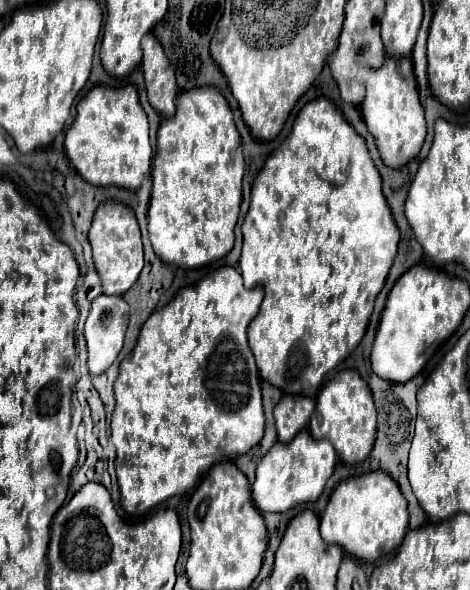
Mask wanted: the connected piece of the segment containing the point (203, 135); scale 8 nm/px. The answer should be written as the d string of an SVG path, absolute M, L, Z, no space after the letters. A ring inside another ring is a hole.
M213 86L193 88L179 94L177 114L163 120L157 132L157 152L153 160L153 190L149 202L149 240L167 266L197 268L213 260L223 258L235 244L235 224L241 206L241 184L243 184L243 148L241 138L233 122L233 112L223 94Z

